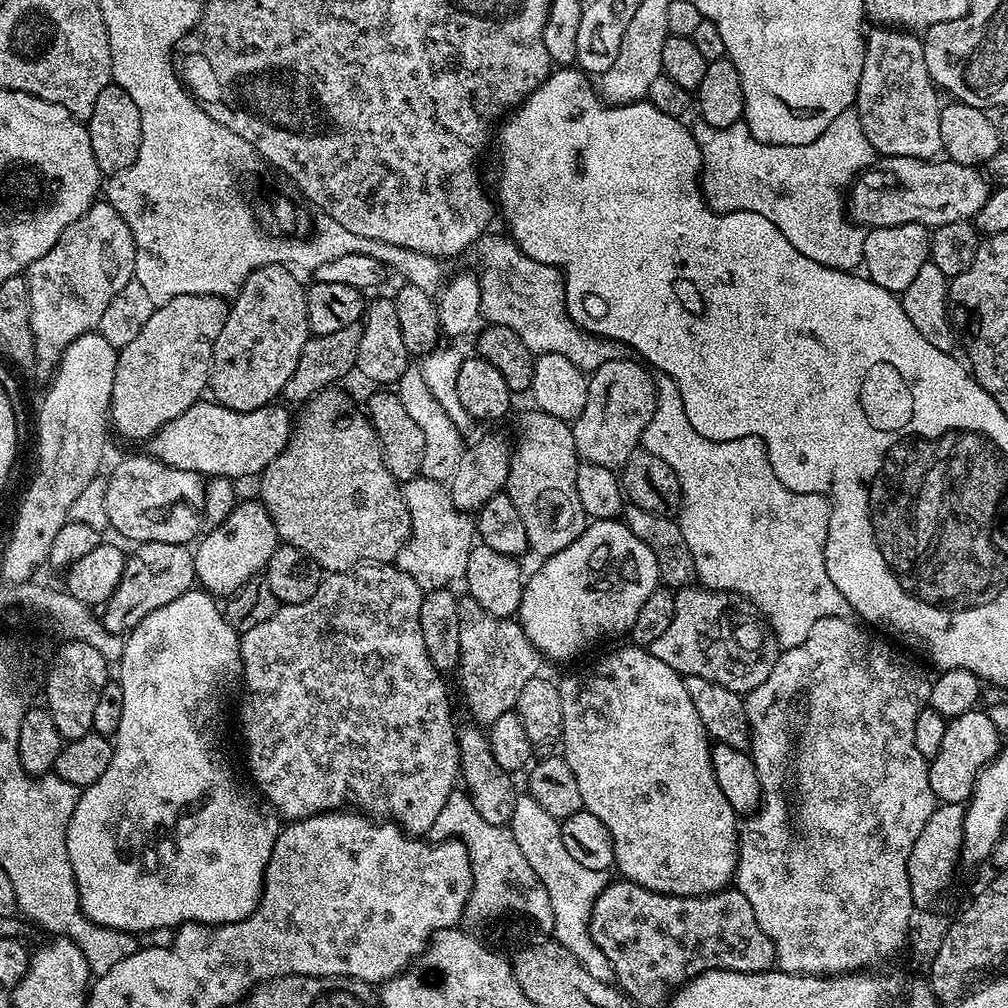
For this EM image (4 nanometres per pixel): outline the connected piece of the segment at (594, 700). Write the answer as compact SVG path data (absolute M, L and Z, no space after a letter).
M627 646L604 656L585 676L568 676L559 681L562 698L562 755L570 770L574 770L574 778L578 778L578 794L582 794L584 808L599 818L602 826L610 830L610 838L614 842L615 871L623 879L634 882L651 892L661 892L671 896L709 896L711 892L723 892L733 883L736 875L736 850L738 847L738 813L726 802L726 794L718 790L718 782L712 769L712 744L708 732L702 726L702 718L698 718L698 710L694 710L694 702L690 702L690 694L686 694L684 677L679 672L670 670L666 662L654 658L654 654L646 648Z

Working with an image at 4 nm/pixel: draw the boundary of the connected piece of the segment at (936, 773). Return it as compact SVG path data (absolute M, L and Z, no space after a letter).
M973 710L949 719L942 746L928 766L930 790L934 790L937 801L942 804L967 802L972 796L978 774L1000 753L1001 747L1002 735L991 722L987 711Z

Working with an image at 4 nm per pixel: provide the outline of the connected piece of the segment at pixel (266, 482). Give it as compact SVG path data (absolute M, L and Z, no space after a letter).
M325 390L313 396L299 409L292 437L284 452L270 462L258 477L258 499L276 527L281 541L302 550L325 573L345 572L360 564L387 564L410 538L410 514L406 510L404 489L382 462L382 450L371 423L363 415L340 420L348 412L348 396L344 392Z

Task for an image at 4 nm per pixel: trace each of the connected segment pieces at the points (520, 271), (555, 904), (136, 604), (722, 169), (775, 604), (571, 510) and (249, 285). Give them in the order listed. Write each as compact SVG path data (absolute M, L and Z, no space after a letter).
M481 239L478 244L480 264L484 267L484 276L479 277L480 314L488 324L501 324L514 330L514 334L518 334L518 338L522 338L522 342L533 354L541 352L562 354L566 358L570 358L570 362L574 362L574 366L585 370L595 370L608 360L621 359L622 348L615 340L602 340L599 336L589 336L587 332L583 332L568 319L564 311L564 278L561 269L553 268L551 264L534 262L534 258L521 252L511 239L488 239Z
M517 795L510 827L514 834L514 842L518 842L518 850L526 854L526 862L530 862L546 894L550 894L551 935L559 944L566 946L566 950L570 950L570 954L574 954L578 962L582 962L587 972L596 972L598 953L594 938L588 933L588 918L592 914L592 903L595 902L598 893L609 884L609 877L603 872L589 870L579 862L574 862L566 846L562 846L560 821L546 814L546 810L542 810L542 806L538 806L538 802L534 802L532 796Z
M150 542L139 545L137 552L124 561L122 578L114 594L103 605L102 621L106 630L119 634L132 631L146 614L182 598L182 594L193 591L197 583L196 557L188 544L171 544L170 542Z
M855 107L842 110L842 114L834 118L834 122L830 122L830 126L817 140L802 146L758 142L758 138L750 134L748 125L743 122L732 124L729 128L715 128L703 122L697 125L694 135L700 145L702 157L702 195L712 211L762 214L762 218L770 218L770 222L774 222L774 226L778 226L778 230L786 234L794 250L806 254L806 258L814 258L814 262L827 268L851 272L863 265L866 232L846 215L846 200L842 195L874 159L872 147L864 137L862 122Z
M660 374L655 381L656 413L650 426L646 426L642 447L650 450L650 454L658 454L678 478L678 523L686 546L690 546L696 567L695 579L709 590L735 592L746 597L749 605L768 621L781 649L806 642L806 634L810 634L814 622L822 622L822 618L851 617L850 602L838 594L838 586L830 582L830 576L824 576L824 524L829 522L828 500L784 492L777 469L768 461L768 448L756 436L737 440L707 440L699 436L694 426L690 426L690 418L686 418L682 394L672 377Z
M531 410L520 420L520 433L514 436L512 461L506 491L526 522L528 546L540 558L566 550L574 538L584 533L586 517L578 502L576 465L578 457L569 421L559 420L539 410Z
M267 264L249 274L240 291L236 293L222 326L222 334L218 334L212 351L210 392L216 403L230 410L253 412L269 407L275 401L272 399L283 393L286 382L290 382L290 374L294 374L294 366L298 366L302 346L306 346L310 335L306 314L308 294L305 285L300 285L296 276L299 275L285 265Z

